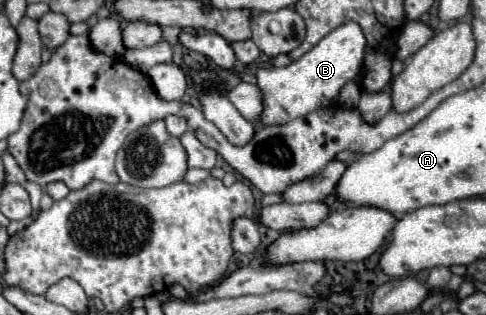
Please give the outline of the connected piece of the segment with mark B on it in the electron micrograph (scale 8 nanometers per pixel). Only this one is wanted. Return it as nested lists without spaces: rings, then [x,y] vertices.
[[[346,22],[322,38],[300,60],[284,68],[258,68],[258,86],[264,92],[264,120],[262,124],[286,124],[298,116],[306,116],[316,108],[336,102],[342,86],[360,72],[366,52],[366,36],[358,22]]]

